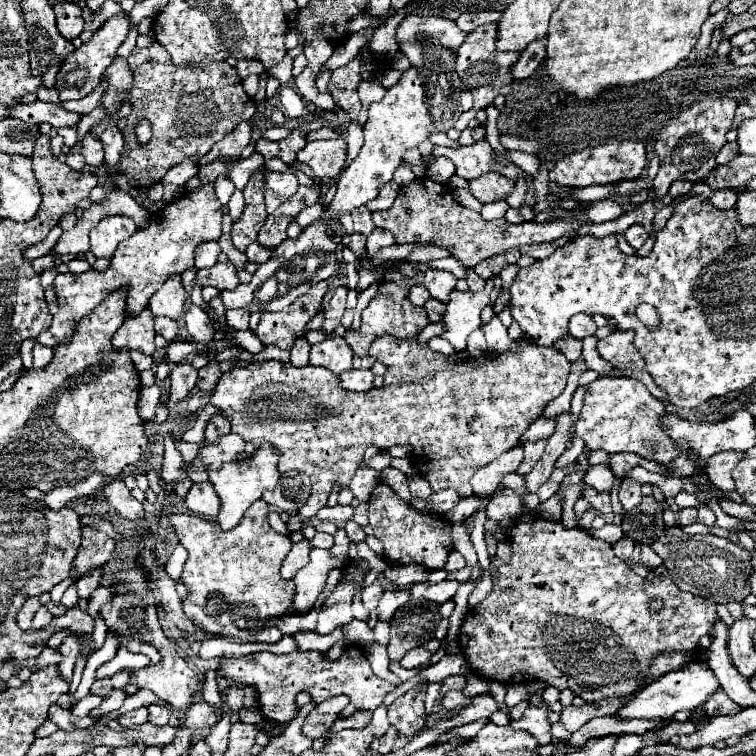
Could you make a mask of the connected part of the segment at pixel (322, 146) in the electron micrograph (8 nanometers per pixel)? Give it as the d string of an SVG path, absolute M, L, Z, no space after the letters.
M342 138L308 142L306 148L298 152L298 160L308 164L316 178L332 180L340 174L346 162L346 142Z

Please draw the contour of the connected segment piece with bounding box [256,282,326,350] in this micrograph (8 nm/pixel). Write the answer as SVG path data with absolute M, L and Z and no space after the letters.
M318 282L308 290L308 294L298 296L282 312L264 312L260 316L256 336L266 346L272 344L282 350L290 350L294 346L294 340L306 330L306 324L320 310L324 294L326 294L326 282Z

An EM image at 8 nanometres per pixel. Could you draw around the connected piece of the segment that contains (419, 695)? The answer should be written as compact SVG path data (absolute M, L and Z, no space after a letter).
M426 682L414 686L388 706L388 720L400 734L410 736L424 726L426 720L424 696L426 696Z

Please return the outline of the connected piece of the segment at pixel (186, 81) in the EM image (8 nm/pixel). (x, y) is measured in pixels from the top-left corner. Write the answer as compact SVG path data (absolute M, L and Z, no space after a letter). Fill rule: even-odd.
M154 42L148 48L134 48L128 56L128 64L134 72L128 100L134 108L122 130L124 150L120 172L136 190L146 190L160 182L168 168L180 164L180 160L188 156L202 158L216 142L230 134L242 120L250 120L256 112L254 100L242 88L242 78L228 62L180 68L172 64L166 48L160 42ZM140 120L148 120L152 126L152 138L148 144L140 144L136 138L136 126Z

